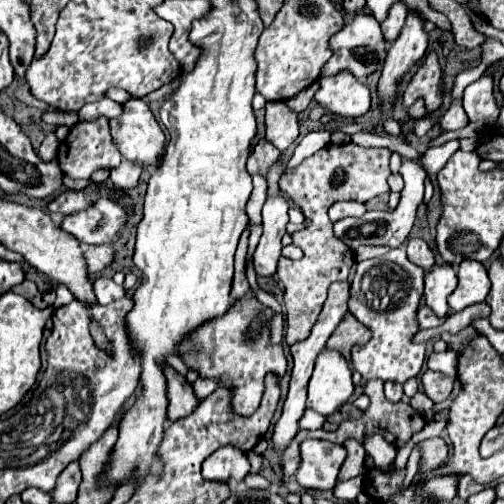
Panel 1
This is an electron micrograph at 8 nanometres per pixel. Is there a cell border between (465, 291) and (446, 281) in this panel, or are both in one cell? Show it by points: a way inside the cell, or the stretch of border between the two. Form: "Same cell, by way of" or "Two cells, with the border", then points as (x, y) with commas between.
Two cells, with the border (450, 311), (448, 306), (448, 298), (450, 297), (450, 294), (454, 292), (456, 286), (458, 285), (456, 268)

